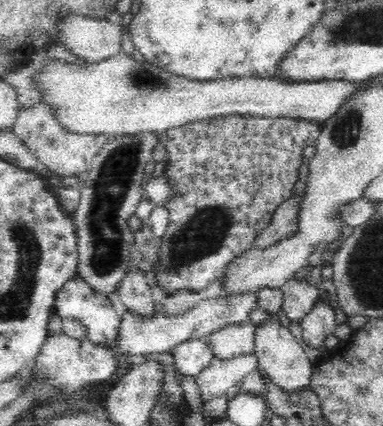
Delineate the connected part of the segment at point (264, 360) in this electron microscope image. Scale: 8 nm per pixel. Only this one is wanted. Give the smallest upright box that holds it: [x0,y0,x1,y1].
[255,315,314,393]

